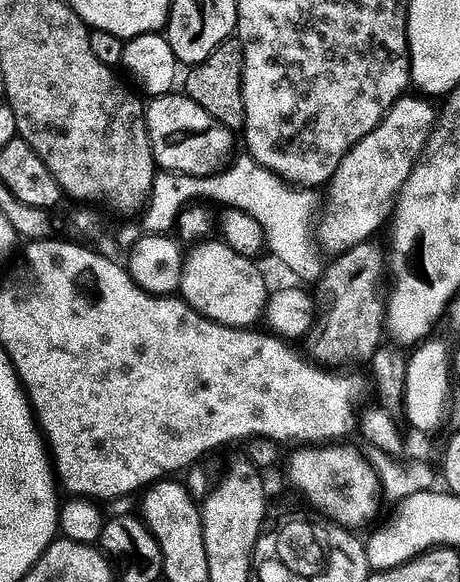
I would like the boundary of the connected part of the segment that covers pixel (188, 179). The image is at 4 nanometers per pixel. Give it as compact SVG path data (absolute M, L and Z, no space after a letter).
M247 156L239 158L237 157L223 172L210 177L192 177L189 174L159 171L155 178L151 200L140 220L143 229L136 224L124 227L116 236L119 246L128 252L139 242L144 233L147 235L169 235L175 229L182 210L192 201L199 199L196 197L206 194L208 197L213 198L214 201L221 202L221 207L241 210L250 216L254 216L254 220L258 220L258 224L262 224L267 253L269 255L272 253L290 273L305 278L309 284L315 283L320 275L324 273L325 268L325 263L320 262L321 251L314 241L314 223L318 218L318 204L316 208L315 198L317 195L311 190L301 190L291 186L288 182L284 182L274 172L262 168L262 164L258 164L258 160Z

